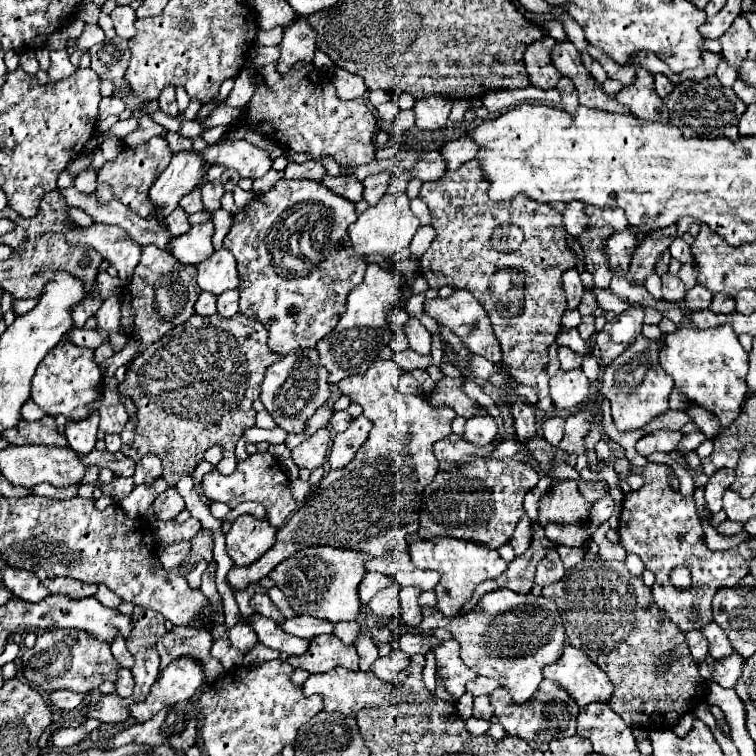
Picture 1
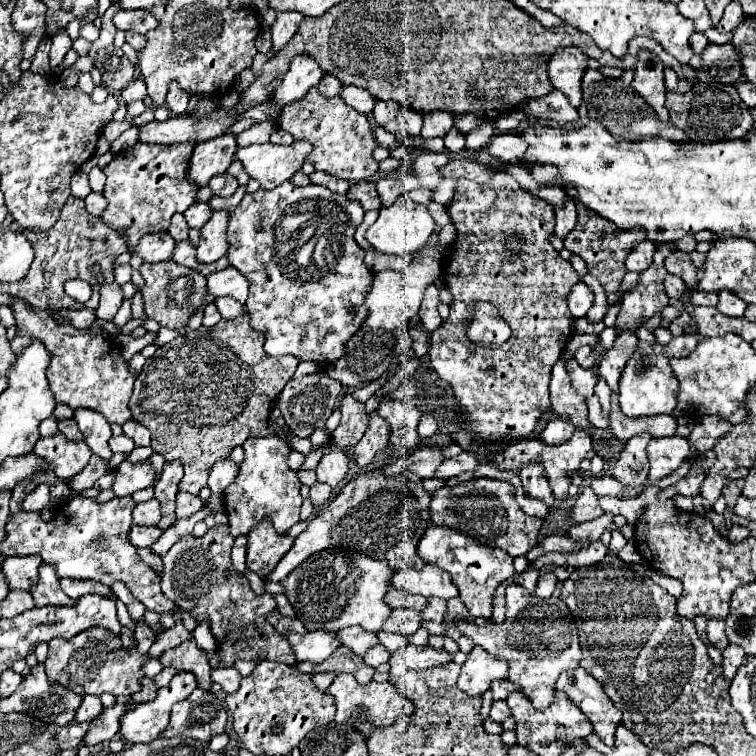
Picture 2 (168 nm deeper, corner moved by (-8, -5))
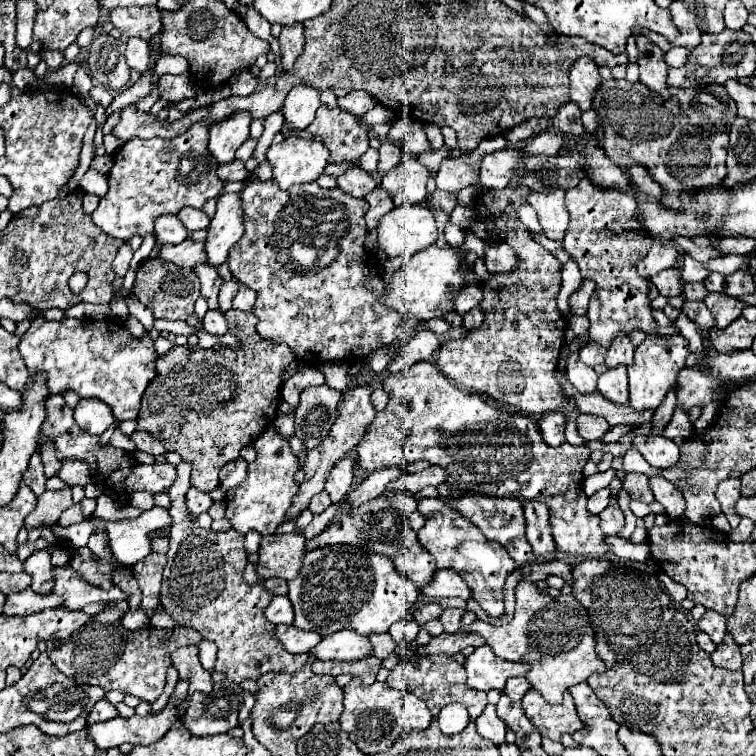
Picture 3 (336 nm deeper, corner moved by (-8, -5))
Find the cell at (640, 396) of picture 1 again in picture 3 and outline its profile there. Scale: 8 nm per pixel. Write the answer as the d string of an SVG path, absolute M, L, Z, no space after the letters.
M648 335L642 345L636 347L634 361L628 367L628 381L630 381L630 407L636 411L644 409L658 409L664 401L670 387L676 383L678 371L686 365L688 341L682 335L670 335L670 337L654 337Z

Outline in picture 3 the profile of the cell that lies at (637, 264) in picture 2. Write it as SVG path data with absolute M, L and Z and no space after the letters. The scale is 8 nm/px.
M658 243L658 245L652 245L652 249L648 251L648 255L638 261L638 273L642 277L650 279L658 271L672 267L676 263L678 253L682 253L682 249L678 249L676 243Z

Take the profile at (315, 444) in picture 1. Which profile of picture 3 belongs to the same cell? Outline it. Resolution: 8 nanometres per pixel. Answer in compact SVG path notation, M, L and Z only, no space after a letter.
M342 459L334 465L330 475L326 477L326 493L334 503L338 503L352 487L352 477L354 477L354 461L352 459Z

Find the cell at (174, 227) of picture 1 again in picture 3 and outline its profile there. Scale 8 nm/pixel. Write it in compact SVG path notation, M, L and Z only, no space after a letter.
M162 215L162 219L156 221L156 241L158 243L172 243L178 245L188 237L186 227L182 227L182 221L178 215Z

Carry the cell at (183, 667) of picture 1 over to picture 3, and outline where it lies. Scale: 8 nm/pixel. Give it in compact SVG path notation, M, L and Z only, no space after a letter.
M178 679L176 687L174 687L174 693L170 695L170 699L168 699L168 703L166 703L166 707L162 711L148 713L146 717L140 717L140 715L132 715L130 719L114 717L114 719L108 719L108 721L90 725L88 727L90 739L94 739L94 743L96 743L98 749L120 747L122 743L130 743L130 745L152 745L154 741L162 739L172 727L176 727L176 723L178 723L178 707L184 703L186 697L188 697L188 683L186 683L186 679Z

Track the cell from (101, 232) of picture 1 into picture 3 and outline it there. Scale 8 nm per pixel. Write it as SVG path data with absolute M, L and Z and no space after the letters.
M186 239L184 243L178 243L174 247L160 245L158 259L176 263L178 267L194 267L198 263L206 263L204 243L194 243L192 239Z

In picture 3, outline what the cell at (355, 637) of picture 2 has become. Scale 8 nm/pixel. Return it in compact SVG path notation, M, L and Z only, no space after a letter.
M378 633L378 635L368 635L368 637L370 637L370 645L374 647L372 655L378 659L388 657L396 649L396 643L390 637L390 633Z

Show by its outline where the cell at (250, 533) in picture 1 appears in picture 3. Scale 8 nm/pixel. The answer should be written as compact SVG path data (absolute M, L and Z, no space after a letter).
M286 533L286 535L264 535L258 549L256 575L260 579L280 577L290 581L298 575L304 559L304 535Z

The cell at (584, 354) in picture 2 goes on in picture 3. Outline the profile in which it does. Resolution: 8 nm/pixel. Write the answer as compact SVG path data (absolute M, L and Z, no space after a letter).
M594 341L586 343L580 349L580 361L584 365L590 365L590 367L594 367L598 363L604 363L604 355L606 355L606 349L604 347L598 347L598 343L594 343Z

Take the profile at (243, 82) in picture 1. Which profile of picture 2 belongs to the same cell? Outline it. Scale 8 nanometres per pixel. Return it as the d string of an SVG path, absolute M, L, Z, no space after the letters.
M136 126L130 127L111 143L111 150L118 154L120 151L134 146L139 141L138 135L138 128Z

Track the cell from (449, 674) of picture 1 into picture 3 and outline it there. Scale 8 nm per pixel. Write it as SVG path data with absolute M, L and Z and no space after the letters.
M488 645L476 647L476 651L464 661L468 685L478 691L490 691L490 689L504 689L506 679L526 675L530 669L526 663L510 663L504 659L498 659L494 651Z

